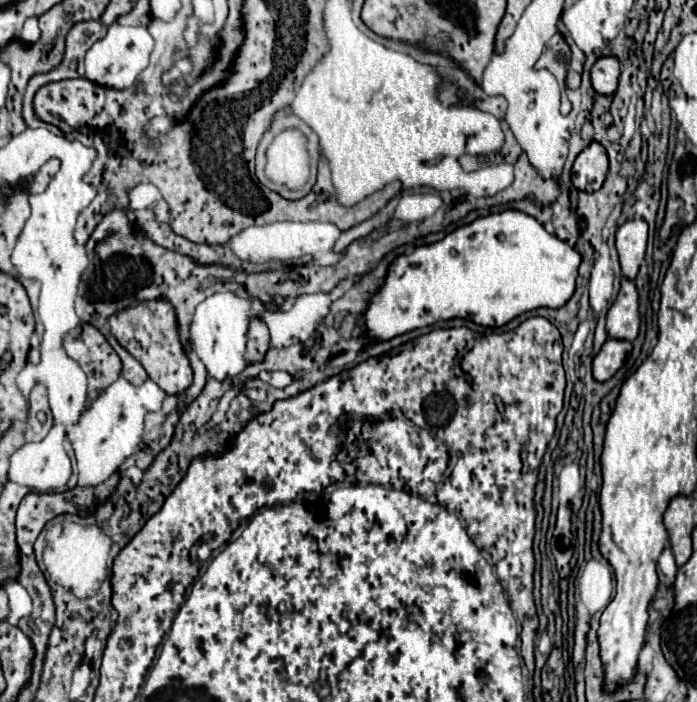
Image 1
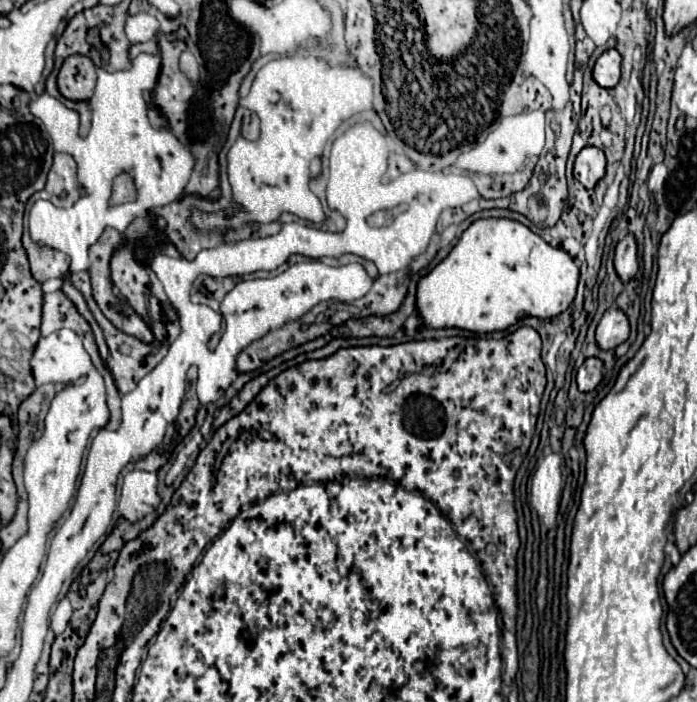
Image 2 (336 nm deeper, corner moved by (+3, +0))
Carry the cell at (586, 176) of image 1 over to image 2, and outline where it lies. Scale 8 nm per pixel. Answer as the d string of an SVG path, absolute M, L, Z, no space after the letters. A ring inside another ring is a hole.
M583 147L575 159L575 179L585 187L593 189L605 175L605 155L597 147Z

